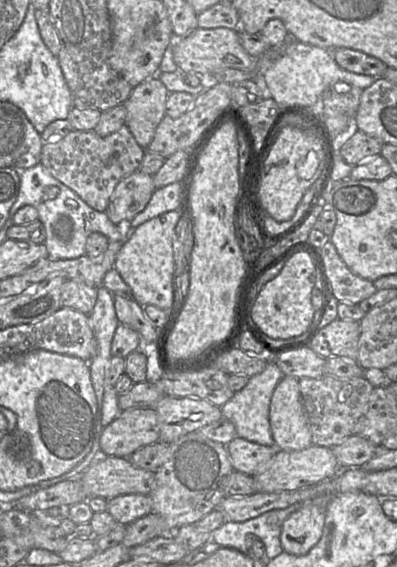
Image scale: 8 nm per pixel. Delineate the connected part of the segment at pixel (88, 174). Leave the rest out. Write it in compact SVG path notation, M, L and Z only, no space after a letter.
M124 124L106 137L99 136L95 131L73 130L66 136L44 142L41 164L90 207L103 212L117 184L140 168L144 154L145 149L137 143Z

